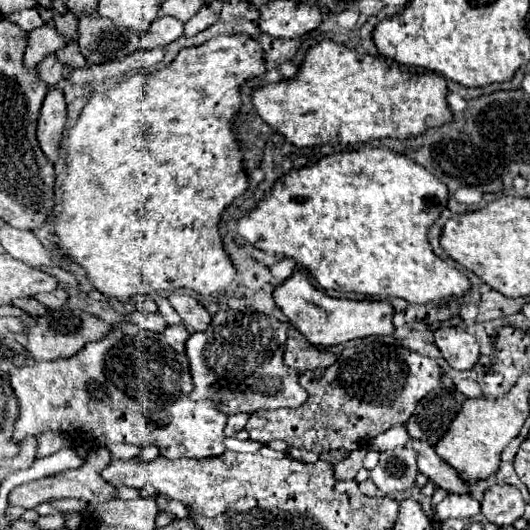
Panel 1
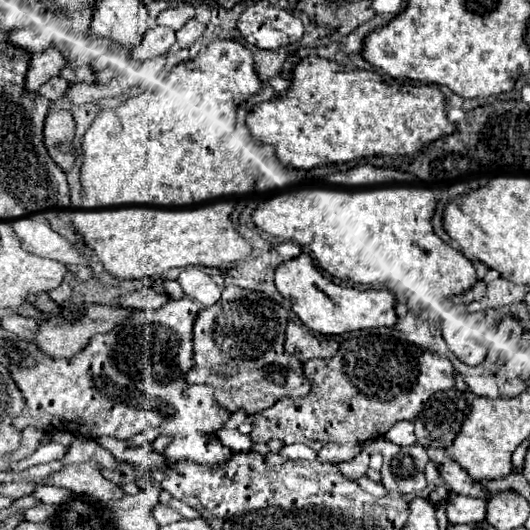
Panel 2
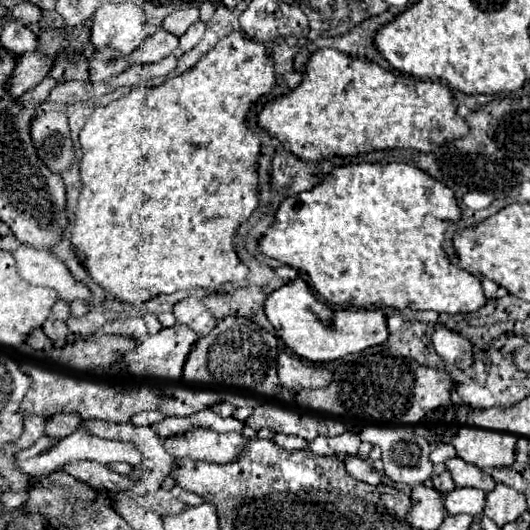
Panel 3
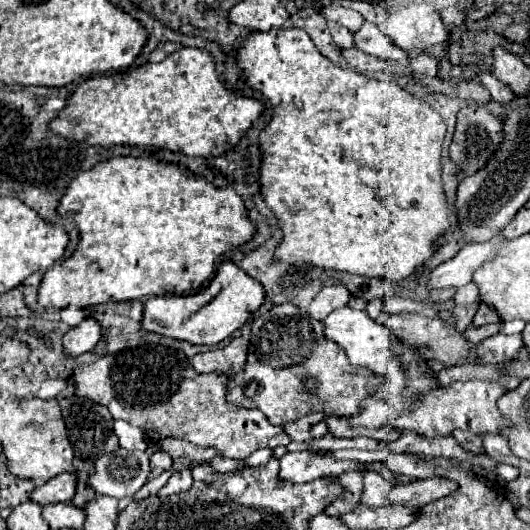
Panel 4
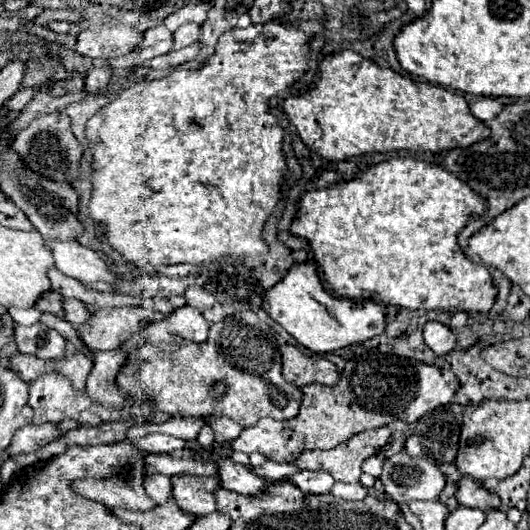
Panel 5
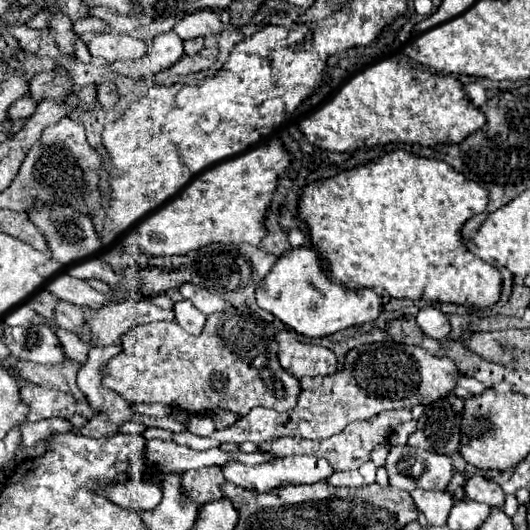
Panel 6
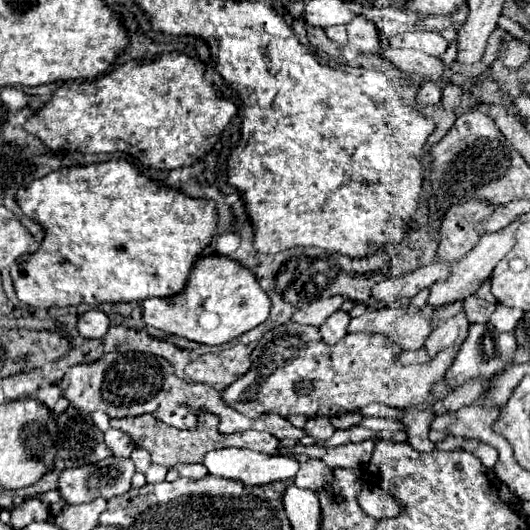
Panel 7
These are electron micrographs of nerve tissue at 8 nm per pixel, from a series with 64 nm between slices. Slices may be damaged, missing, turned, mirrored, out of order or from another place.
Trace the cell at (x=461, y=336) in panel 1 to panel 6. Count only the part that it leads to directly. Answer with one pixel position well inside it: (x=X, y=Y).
(x=431, y=321)

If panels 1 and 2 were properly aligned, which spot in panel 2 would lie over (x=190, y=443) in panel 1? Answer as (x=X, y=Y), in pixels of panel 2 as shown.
(x=194, y=438)

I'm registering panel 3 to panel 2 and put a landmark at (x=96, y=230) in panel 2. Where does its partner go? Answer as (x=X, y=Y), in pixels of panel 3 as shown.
(x=88, y=253)

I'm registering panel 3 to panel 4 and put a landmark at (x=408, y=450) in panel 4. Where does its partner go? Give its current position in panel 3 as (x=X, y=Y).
(x=125, y=432)

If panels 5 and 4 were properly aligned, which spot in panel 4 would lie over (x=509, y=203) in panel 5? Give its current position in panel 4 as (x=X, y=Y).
(x=23, y=204)

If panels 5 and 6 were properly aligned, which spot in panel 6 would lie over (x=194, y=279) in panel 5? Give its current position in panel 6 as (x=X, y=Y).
(x=184, y=272)

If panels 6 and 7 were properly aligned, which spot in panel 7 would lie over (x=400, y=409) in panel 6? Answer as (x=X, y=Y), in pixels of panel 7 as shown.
(x=122, y=416)

